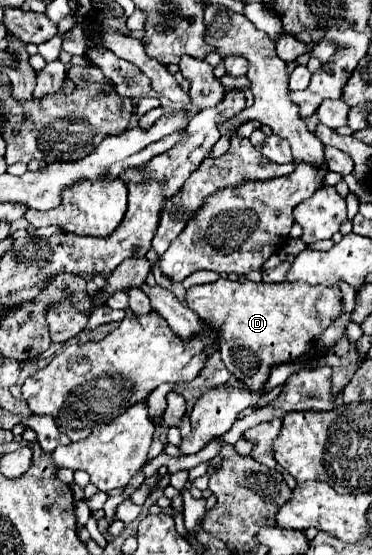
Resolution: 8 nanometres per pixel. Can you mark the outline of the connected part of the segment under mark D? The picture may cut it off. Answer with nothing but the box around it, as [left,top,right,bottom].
[185,278,341,390]

